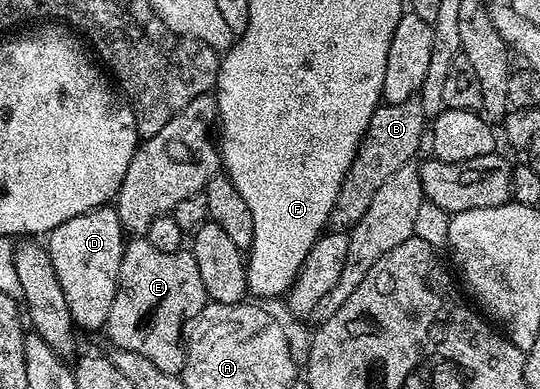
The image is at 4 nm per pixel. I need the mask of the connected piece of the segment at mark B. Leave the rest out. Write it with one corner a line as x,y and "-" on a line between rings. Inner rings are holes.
418,96
405,99
405,103
381,103
375,108
373,119
369,119
369,127
337,195
337,203
331,212
332,226
353,227
358,223
361,215
369,211
369,203
373,203
377,187
381,187
381,183
385,183
385,179
389,179
389,175
396,173
402,165
408,164
419,144
422,141
424,144
428,125
429,116
421,109

